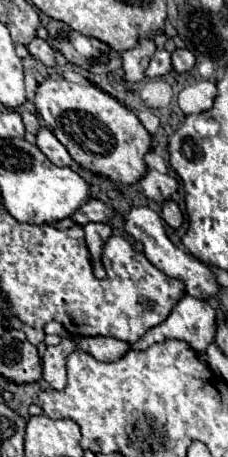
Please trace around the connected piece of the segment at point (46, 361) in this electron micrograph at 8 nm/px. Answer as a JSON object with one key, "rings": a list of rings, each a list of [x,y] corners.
{"rings":[[[65,337],[59,346],[49,346],[43,356],[43,380],[53,390],[63,390],[67,384],[67,372],[65,372],[65,360],[67,356],[77,348],[77,342],[73,338]]]}

